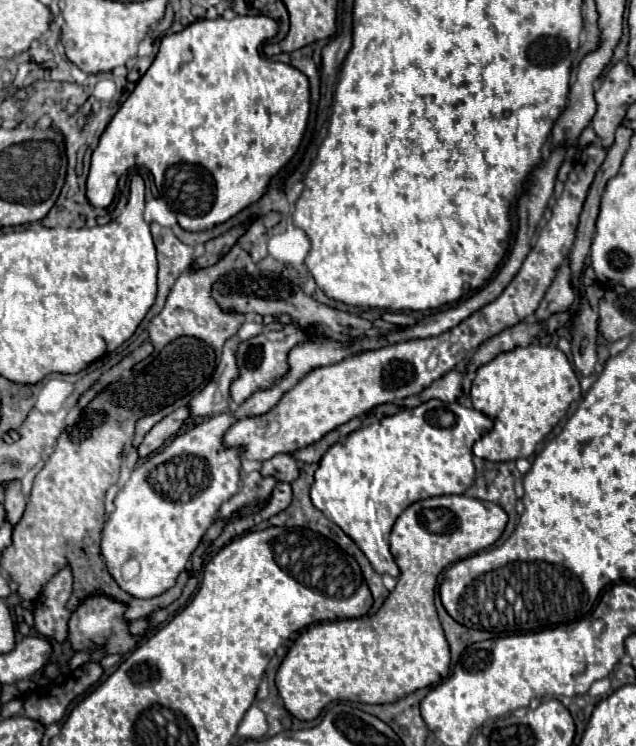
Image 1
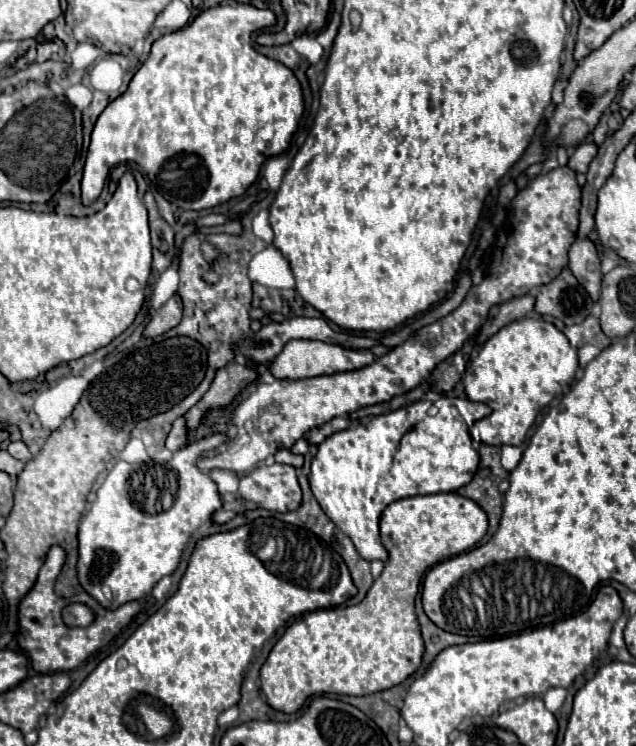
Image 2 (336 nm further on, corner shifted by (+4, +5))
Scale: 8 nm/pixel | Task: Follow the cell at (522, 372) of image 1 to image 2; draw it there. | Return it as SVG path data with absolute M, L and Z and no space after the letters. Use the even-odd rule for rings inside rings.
M516 320L496 332L470 362L464 376L466 396L492 406L492 414L470 428L476 442L490 446L520 446L538 414L574 382L578 370L576 350L568 338L546 320Z

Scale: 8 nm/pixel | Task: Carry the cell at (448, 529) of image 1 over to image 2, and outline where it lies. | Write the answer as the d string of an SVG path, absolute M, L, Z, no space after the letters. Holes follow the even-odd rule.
M458 492L448 494L428 494L428 496L410 496L392 502L386 506L380 518L380 536L382 544L388 550L390 558L386 566L380 560L372 562L372 576L378 578L368 590L366 598L356 606L335 606L304 614L300 620L292 622L282 638L272 648L268 660L260 670L262 692L268 704L280 712L298 712L310 696L316 694L348 694L348 696L366 696L380 690L388 690L404 682L422 666L424 640L414 612L414 598L422 574L436 562L462 554L470 550L476 542L484 538L488 530L486 512L470 498L460 496Z

